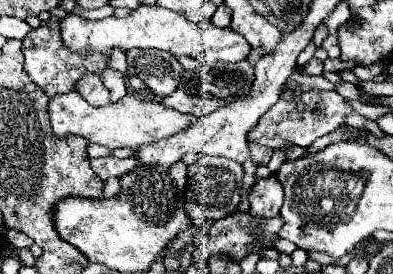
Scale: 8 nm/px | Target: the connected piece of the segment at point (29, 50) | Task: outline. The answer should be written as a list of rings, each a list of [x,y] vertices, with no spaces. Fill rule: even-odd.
[[[52,17],[48,21],[48,25],[40,25],[38,29],[32,29],[24,39],[22,39],[24,47],[24,69],[30,75],[30,79],[42,87],[42,91],[48,97],[56,97],[60,93],[70,93],[74,91],[78,79],[82,79],[86,73],[94,73],[94,75],[102,75],[104,67],[106,67],[106,59],[82,59],[80,55],[74,55],[70,51],[66,51],[66,47],[62,47],[62,37],[58,35],[58,19]]]

